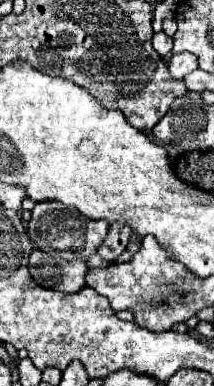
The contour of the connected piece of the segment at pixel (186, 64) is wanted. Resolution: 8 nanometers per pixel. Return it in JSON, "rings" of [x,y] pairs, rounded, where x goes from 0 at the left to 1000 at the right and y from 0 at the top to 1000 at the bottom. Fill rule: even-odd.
{"rings":[[[841,135],[841,140],[804,145],[785,176],[794,176],[794,192],[813,202],[850,207],[869,192],[888,192],[888,187],[907,187],[925,176],[925,150],[907,140],[888,140],[888,135]]]}

